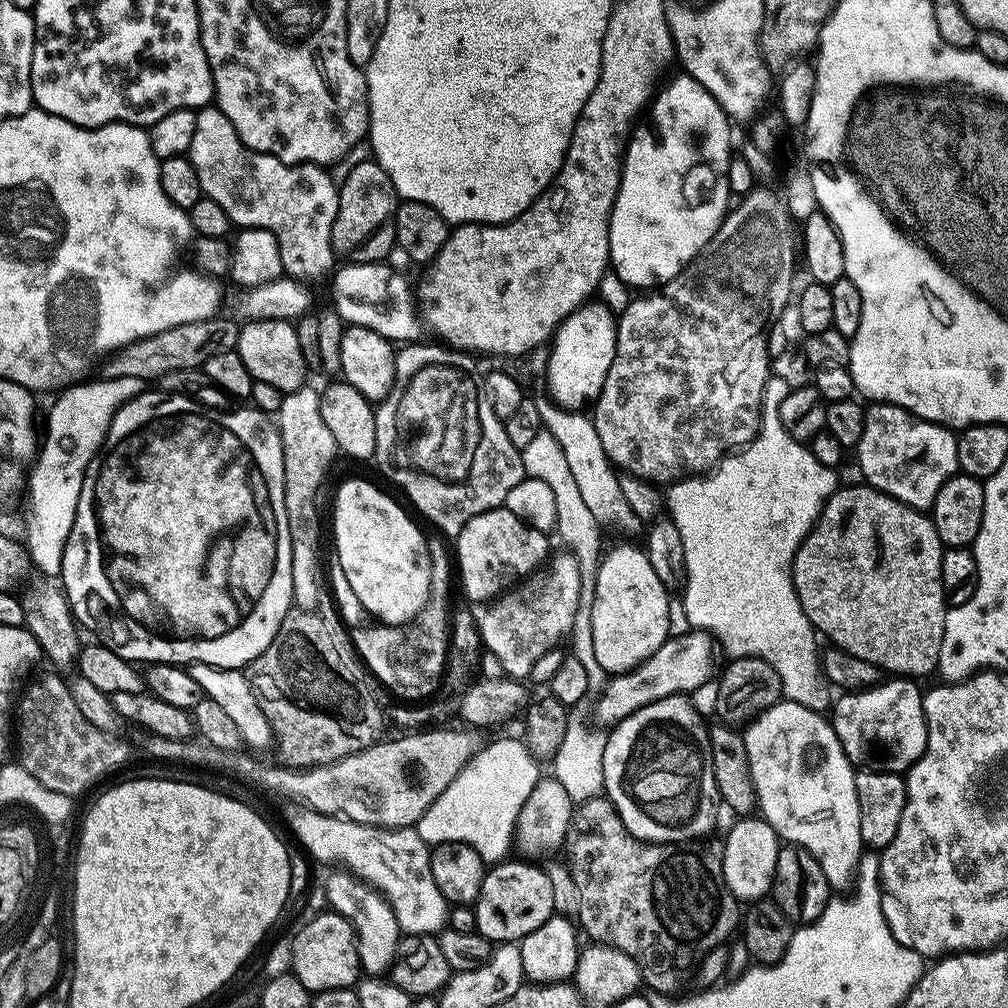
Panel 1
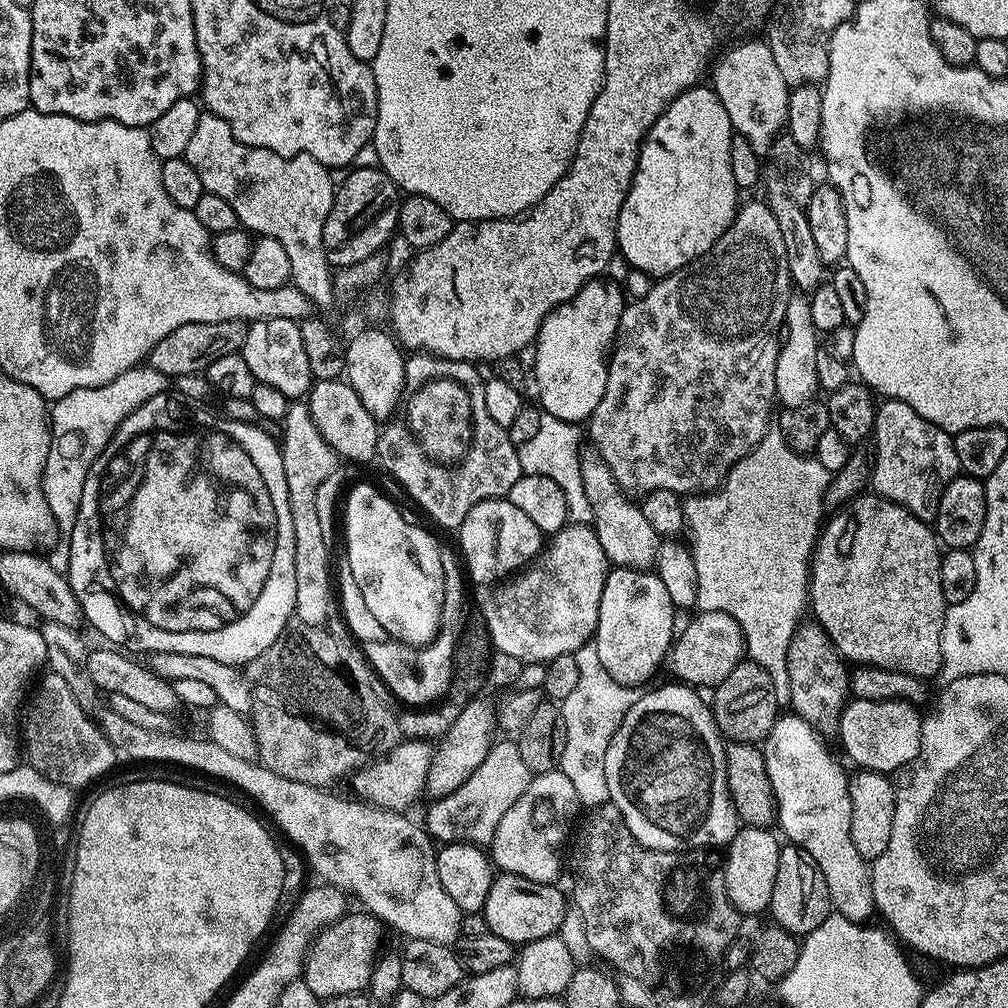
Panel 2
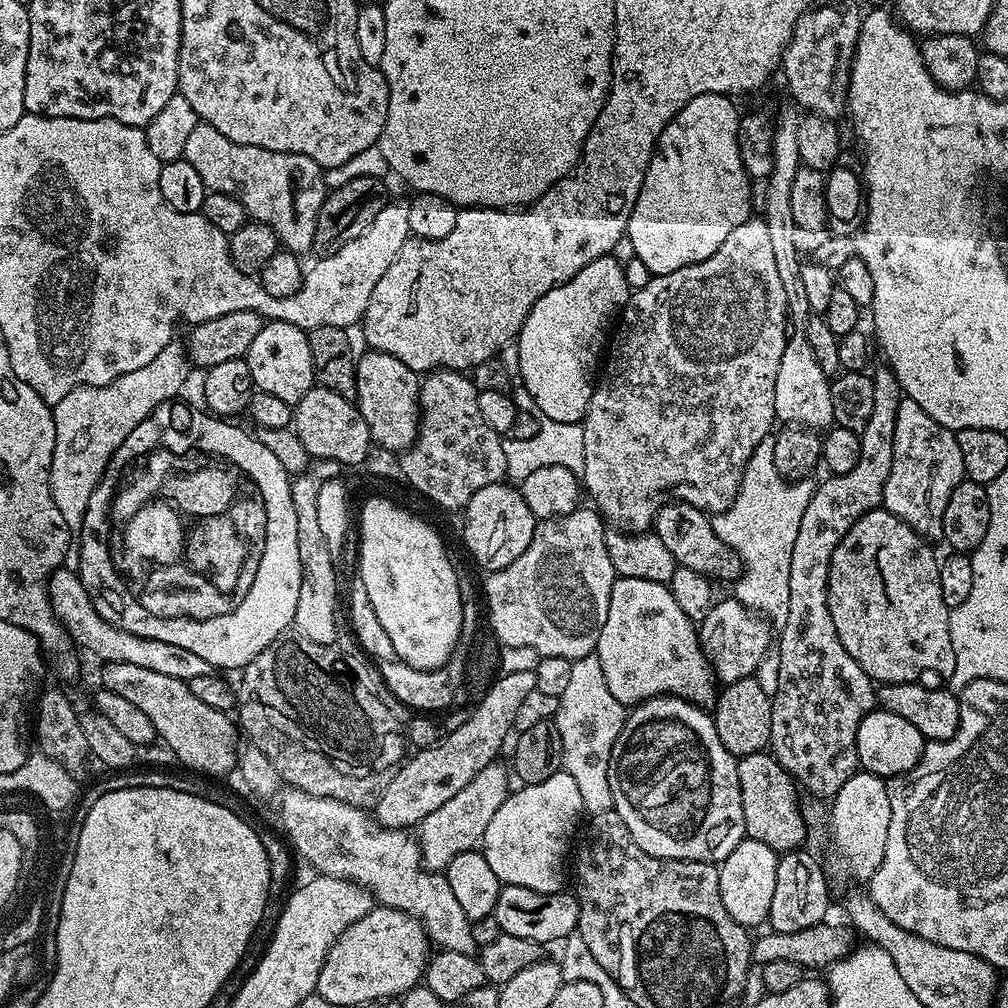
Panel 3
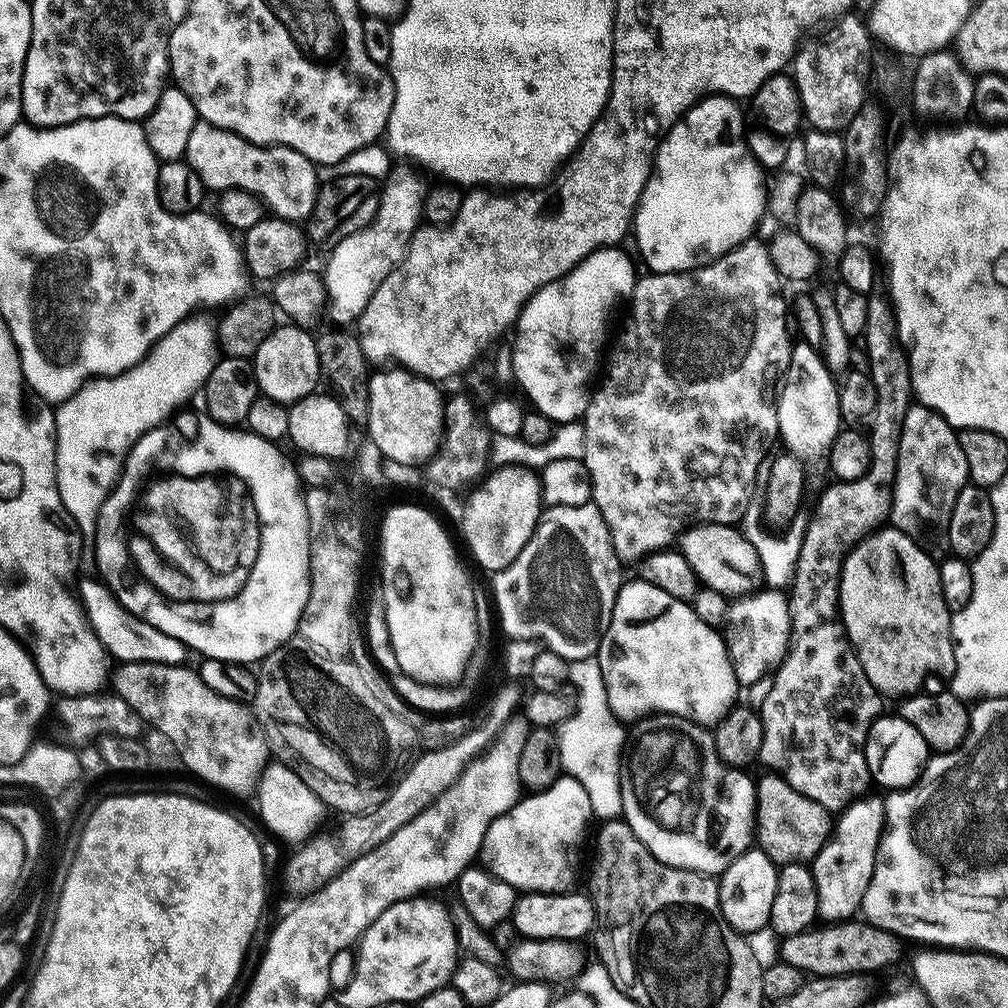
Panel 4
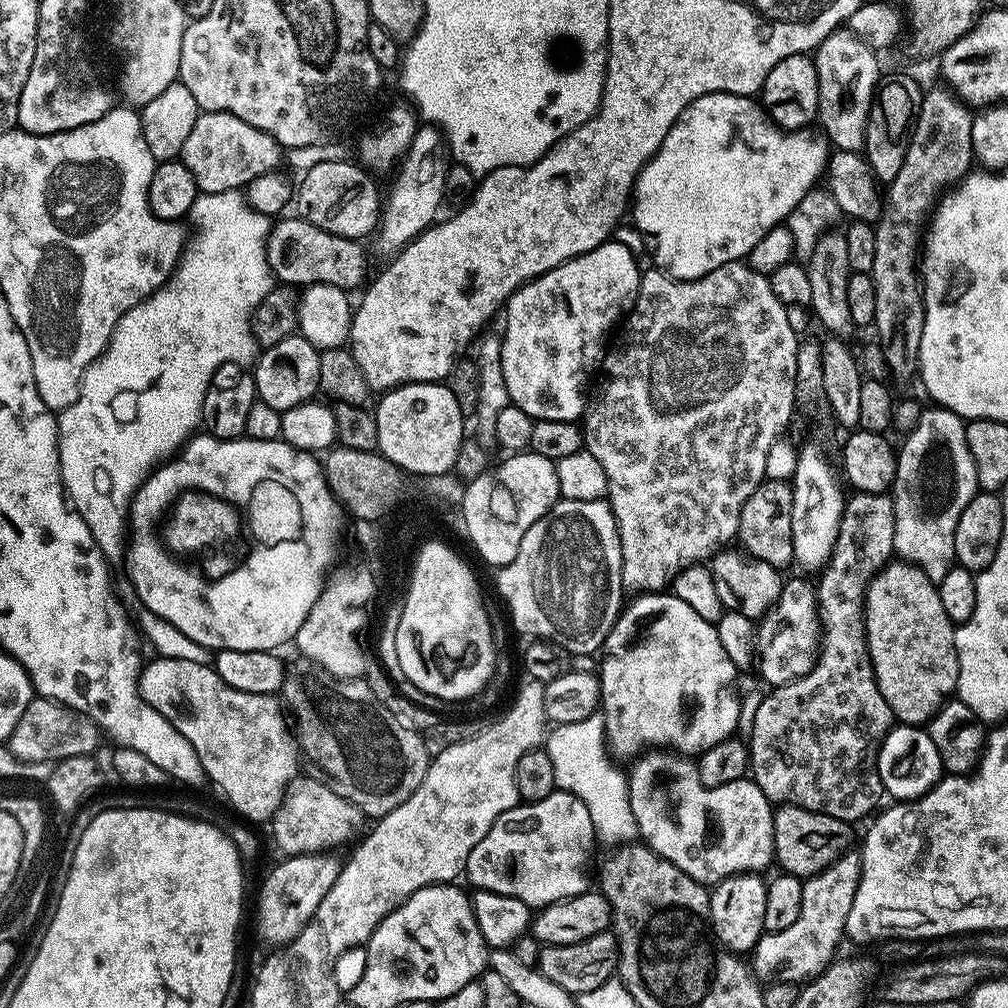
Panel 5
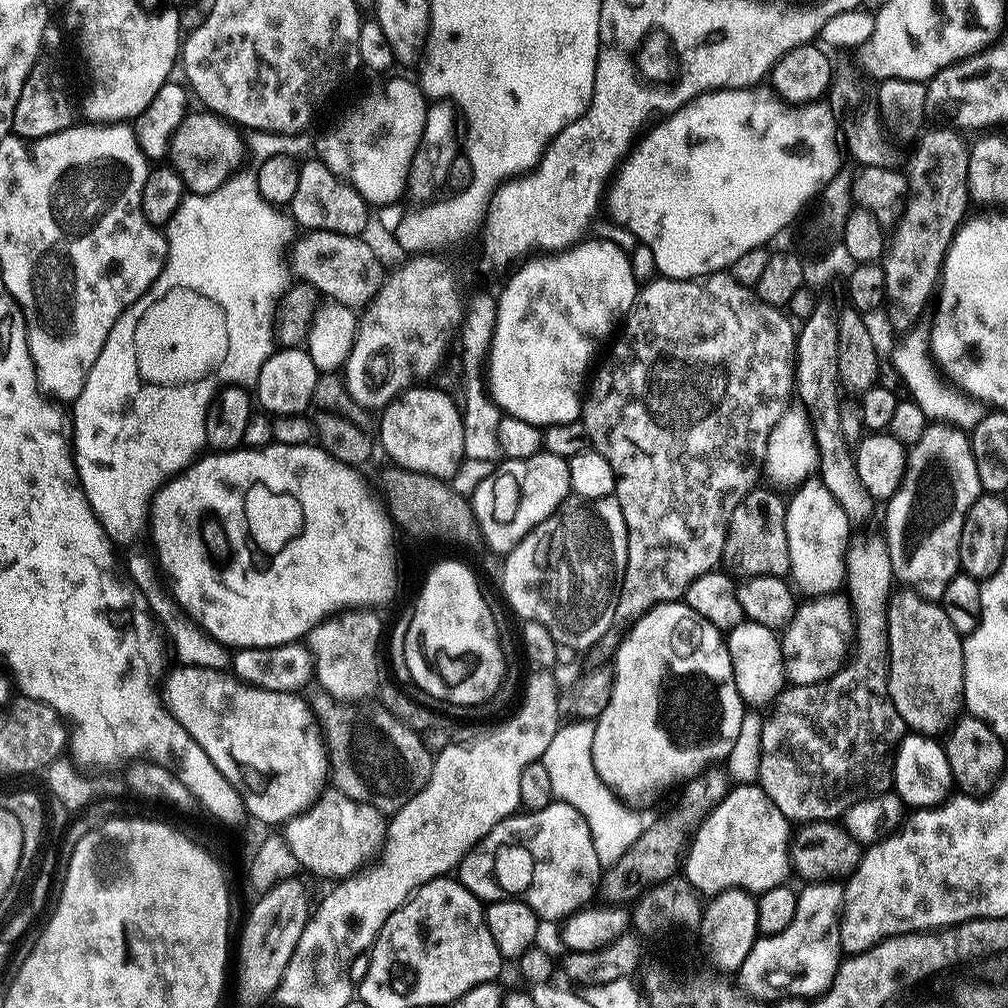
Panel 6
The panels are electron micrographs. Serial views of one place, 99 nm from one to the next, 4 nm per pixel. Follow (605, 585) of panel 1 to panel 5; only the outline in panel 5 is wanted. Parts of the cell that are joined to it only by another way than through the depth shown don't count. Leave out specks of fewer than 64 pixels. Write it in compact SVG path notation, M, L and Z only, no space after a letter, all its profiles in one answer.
M662 591L640 594L633 600L636 601L632 605L629 603L621 611L619 618L616 619L614 626L610 630L610 634L604 639L602 656L605 656L605 660L601 662L600 668L598 667L600 708L605 722L606 739L611 751L616 754L625 752L629 758L632 758L645 750L651 749L653 746L669 746L671 749L686 754L702 754L710 746L718 746L718 742L729 739L737 731L740 722L741 697L739 695L724 696L728 692L728 687L736 680L738 665L732 661L730 654L726 654L726 650L722 650L722 638L718 638L713 625L703 620L700 616L696 616L694 610L690 606L686 606L686 602L682 602L682 598L671 596L667 591Z

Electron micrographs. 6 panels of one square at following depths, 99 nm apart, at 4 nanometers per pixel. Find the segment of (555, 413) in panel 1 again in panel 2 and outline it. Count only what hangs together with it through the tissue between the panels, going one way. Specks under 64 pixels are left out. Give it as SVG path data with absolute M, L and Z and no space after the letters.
M585 451L580 457L582 466L582 486L586 489L586 502L590 502L593 530L602 542L609 565L618 568L633 568L639 572L651 569L656 563L656 552L660 549L661 537L650 526L646 514L642 514L639 503L624 500L626 493L618 486L610 466L595 451Z

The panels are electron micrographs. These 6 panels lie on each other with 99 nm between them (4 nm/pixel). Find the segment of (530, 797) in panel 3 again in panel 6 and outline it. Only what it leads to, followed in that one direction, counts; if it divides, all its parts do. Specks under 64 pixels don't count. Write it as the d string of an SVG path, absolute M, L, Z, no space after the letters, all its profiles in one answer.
M551 802L544 809L524 810L498 822L498 826L490 830L490 834L483 836L480 843L465 854L458 869L458 879L466 886L466 890L473 892L482 902L519 898L545 921L560 922L585 907L595 892L597 895L598 885L602 880L602 865L598 862L598 854L594 854L594 842L582 814L569 804Z

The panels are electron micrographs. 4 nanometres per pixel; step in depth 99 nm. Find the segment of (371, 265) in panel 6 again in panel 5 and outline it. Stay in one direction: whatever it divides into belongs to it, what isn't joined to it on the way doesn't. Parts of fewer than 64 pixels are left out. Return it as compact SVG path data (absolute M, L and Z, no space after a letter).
M299 218L284 219L277 219L271 225L266 246L268 265L273 277L281 285L329 284L353 290L352 288L359 289L365 283L364 271L368 268L368 262L364 258L363 243L335 236Z

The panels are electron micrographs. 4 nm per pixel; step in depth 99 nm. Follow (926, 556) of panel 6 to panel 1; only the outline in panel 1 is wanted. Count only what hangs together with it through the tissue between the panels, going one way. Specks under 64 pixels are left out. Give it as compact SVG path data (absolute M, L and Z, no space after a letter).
M873 403L865 411L862 438L854 449L855 463L862 466L865 481L879 492L890 494L896 500L909 504L911 508L931 509L938 490L958 472L958 450L956 449L957 433L942 424L935 424L899 408L897 404Z

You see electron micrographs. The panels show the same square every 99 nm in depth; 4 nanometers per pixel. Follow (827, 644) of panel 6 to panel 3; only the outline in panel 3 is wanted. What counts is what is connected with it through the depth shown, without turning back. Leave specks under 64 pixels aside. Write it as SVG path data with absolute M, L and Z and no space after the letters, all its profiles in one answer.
M735 598L729 600L717 599L704 620L699 621L698 635L705 652L708 653L708 662L712 666L715 679L721 685L738 682L739 679L755 677L756 668L762 658L769 655L768 643L773 643L774 632L770 629L769 621L755 613L752 609L740 603Z

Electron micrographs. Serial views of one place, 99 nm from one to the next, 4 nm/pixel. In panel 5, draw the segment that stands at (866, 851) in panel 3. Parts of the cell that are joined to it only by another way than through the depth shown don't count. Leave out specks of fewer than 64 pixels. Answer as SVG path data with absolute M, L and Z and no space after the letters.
M849 850L838 857L824 872L804 880L802 914L794 926L761 936L756 943L754 971L761 981L792 983L799 985L820 975L837 955L840 939L845 939L846 918L850 918L850 906L854 906L854 894L860 882L860 853Z

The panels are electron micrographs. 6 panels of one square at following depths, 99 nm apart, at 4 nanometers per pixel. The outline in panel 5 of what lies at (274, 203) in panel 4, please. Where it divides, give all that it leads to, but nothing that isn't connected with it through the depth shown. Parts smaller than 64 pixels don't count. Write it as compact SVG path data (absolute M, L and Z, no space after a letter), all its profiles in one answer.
M201 111L194 130L186 137L179 159L186 170L194 174L201 193L230 192L243 189L255 176L275 173L280 160L282 164L282 149L273 136L242 122L242 118L234 118L234 114Z

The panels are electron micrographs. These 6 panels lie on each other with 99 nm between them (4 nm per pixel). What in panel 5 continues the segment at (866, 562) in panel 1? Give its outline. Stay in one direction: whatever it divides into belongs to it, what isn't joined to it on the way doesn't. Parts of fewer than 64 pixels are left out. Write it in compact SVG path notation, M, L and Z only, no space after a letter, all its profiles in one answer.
M889 562L873 576L864 592L864 638L868 642L868 653L872 659L872 669L878 682L878 690L882 690L882 698L886 698L886 706L890 706L893 717L902 724L927 725L932 715L955 693L958 682L958 654L956 653L956 628L950 618L946 618L946 610L942 607L942 598L938 598L937 581L931 580L916 564L907 562Z

